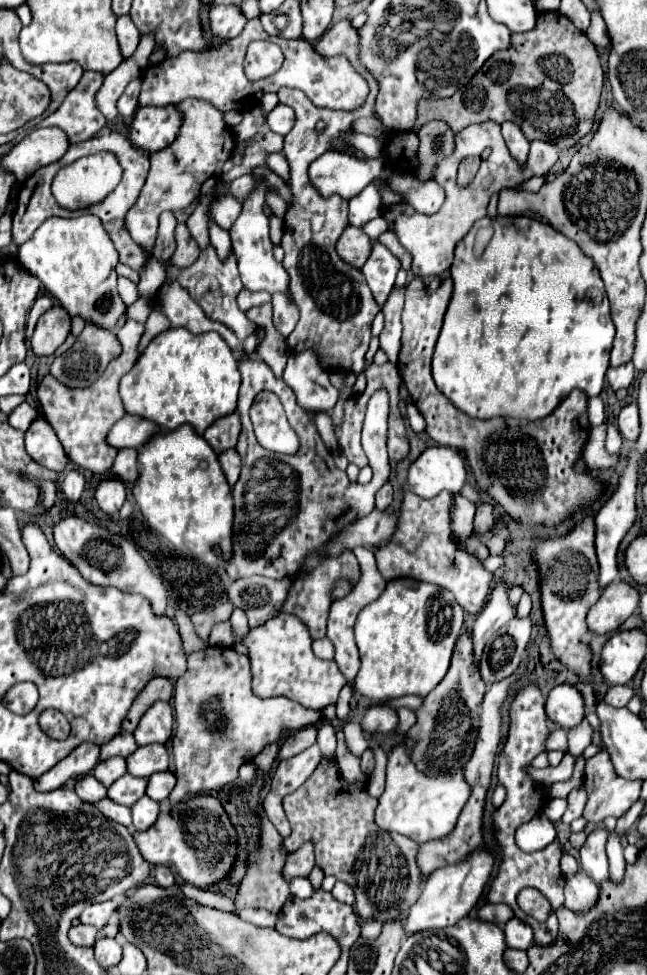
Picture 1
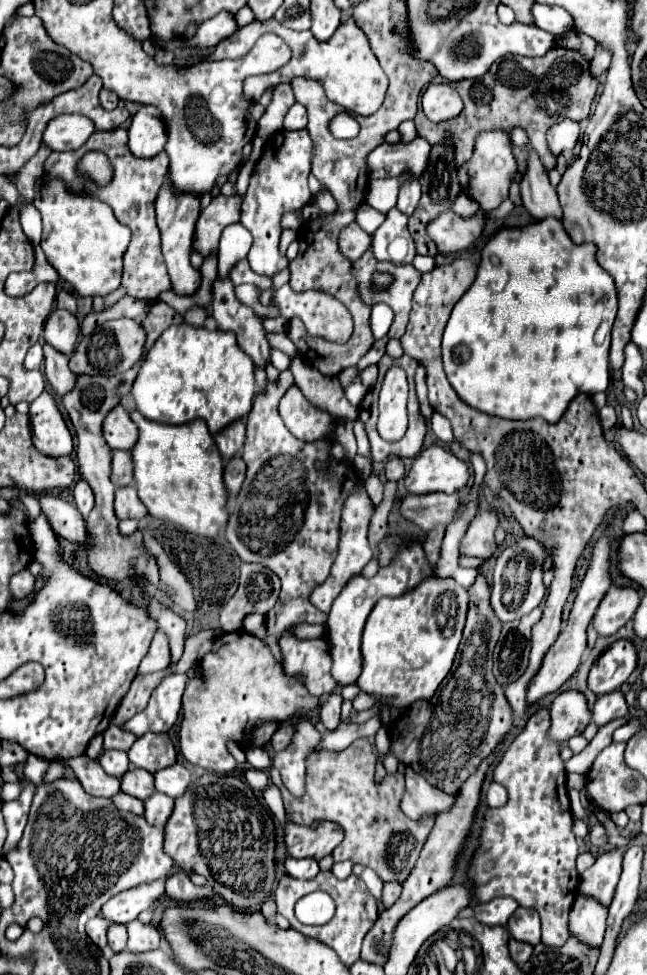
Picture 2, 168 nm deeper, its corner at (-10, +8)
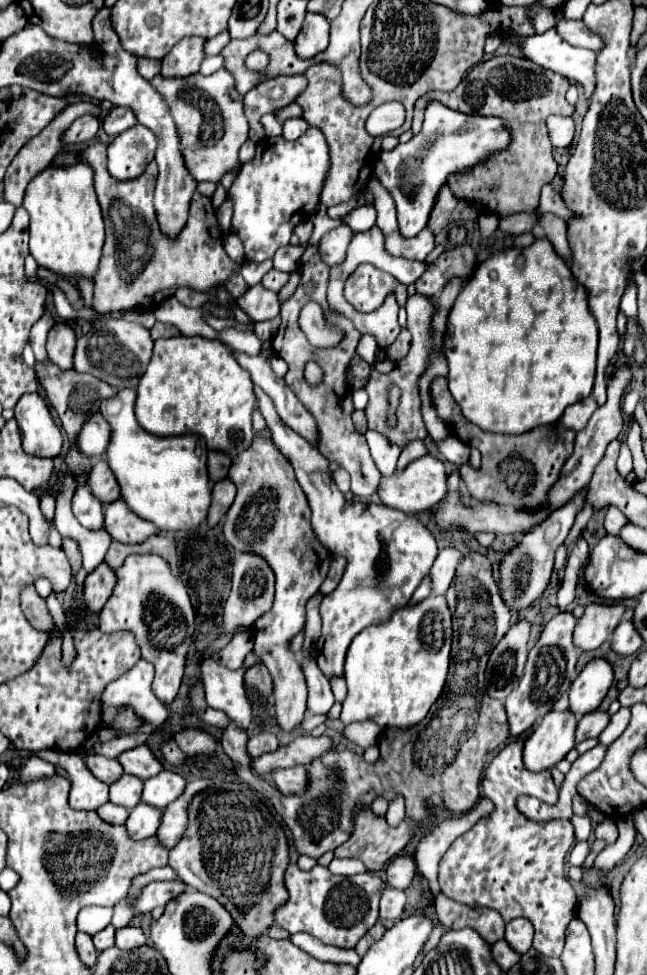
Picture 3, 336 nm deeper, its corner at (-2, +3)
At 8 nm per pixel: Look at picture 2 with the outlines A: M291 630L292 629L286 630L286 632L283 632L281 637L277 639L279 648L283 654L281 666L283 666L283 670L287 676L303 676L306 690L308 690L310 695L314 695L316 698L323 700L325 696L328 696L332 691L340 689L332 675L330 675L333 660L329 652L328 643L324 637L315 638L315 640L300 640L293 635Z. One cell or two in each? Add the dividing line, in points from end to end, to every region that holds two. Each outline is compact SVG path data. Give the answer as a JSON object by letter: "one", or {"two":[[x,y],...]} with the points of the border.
{"A":"one"}

